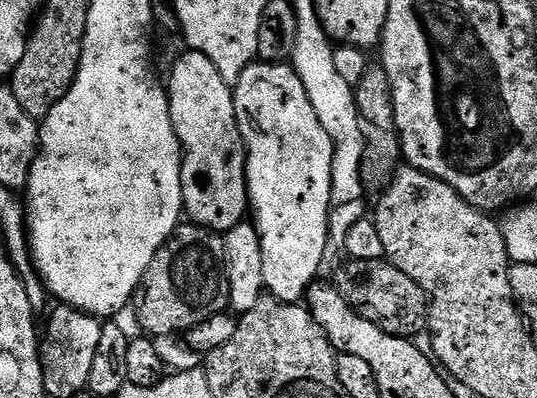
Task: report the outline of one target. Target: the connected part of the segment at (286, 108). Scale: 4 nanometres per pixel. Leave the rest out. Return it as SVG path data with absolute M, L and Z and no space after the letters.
M252 63L243 72L241 79L234 82L235 114L243 145L247 149L247 196L253 210L253 224L259 232L261 259L265 263L266 292L285 305L293 305L304 300L311 288L323 256L327 253L331 236L331 176L333 175L333 143L329 131L321 127L305 87L290 64L268 65Z

